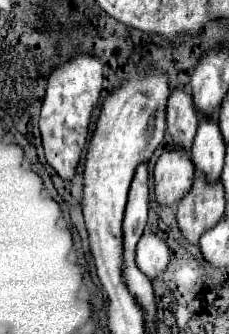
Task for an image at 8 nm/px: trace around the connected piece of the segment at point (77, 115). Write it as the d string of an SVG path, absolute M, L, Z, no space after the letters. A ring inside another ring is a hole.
M78 56L72 62L54 68L48 78L46 98L40 112L42 146L46 162L66 182L70 182L76 176L76 168L84 158L88 128L92 122L92 112L100 100L100 94L102 94L102 62L94 56Z

